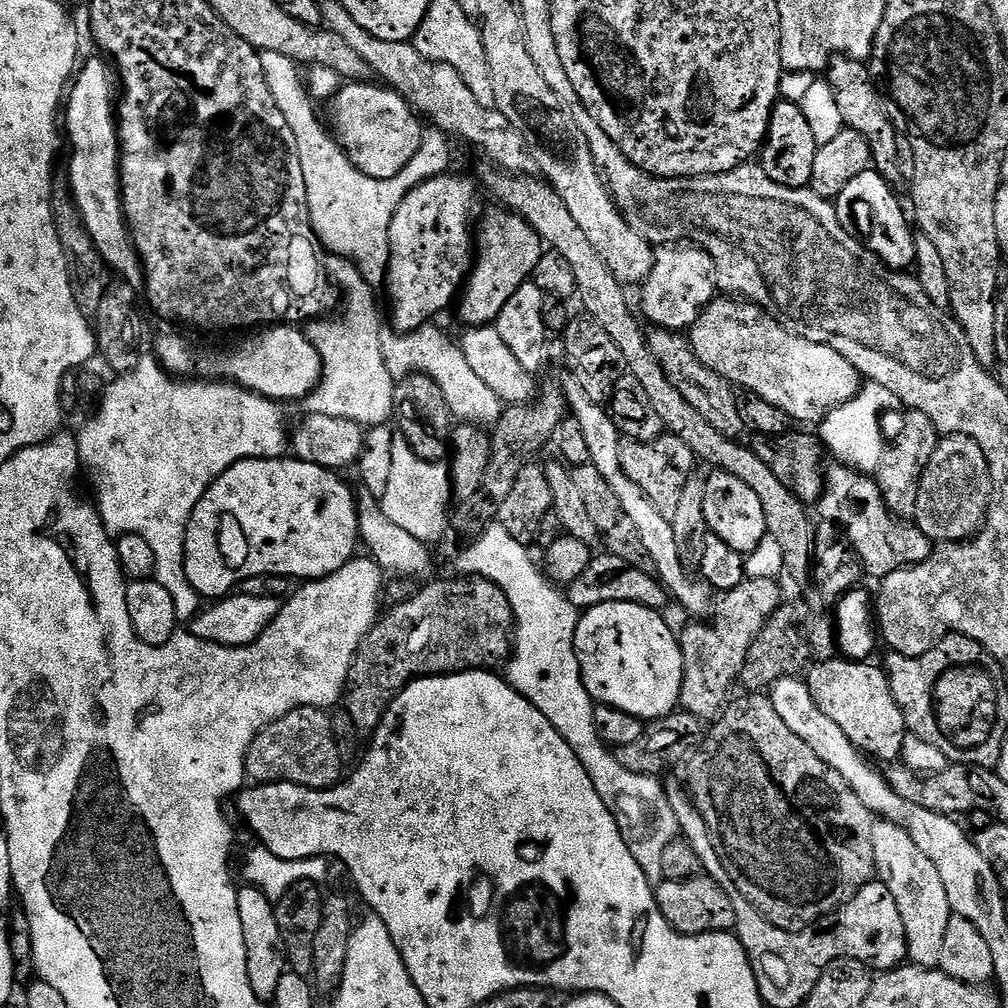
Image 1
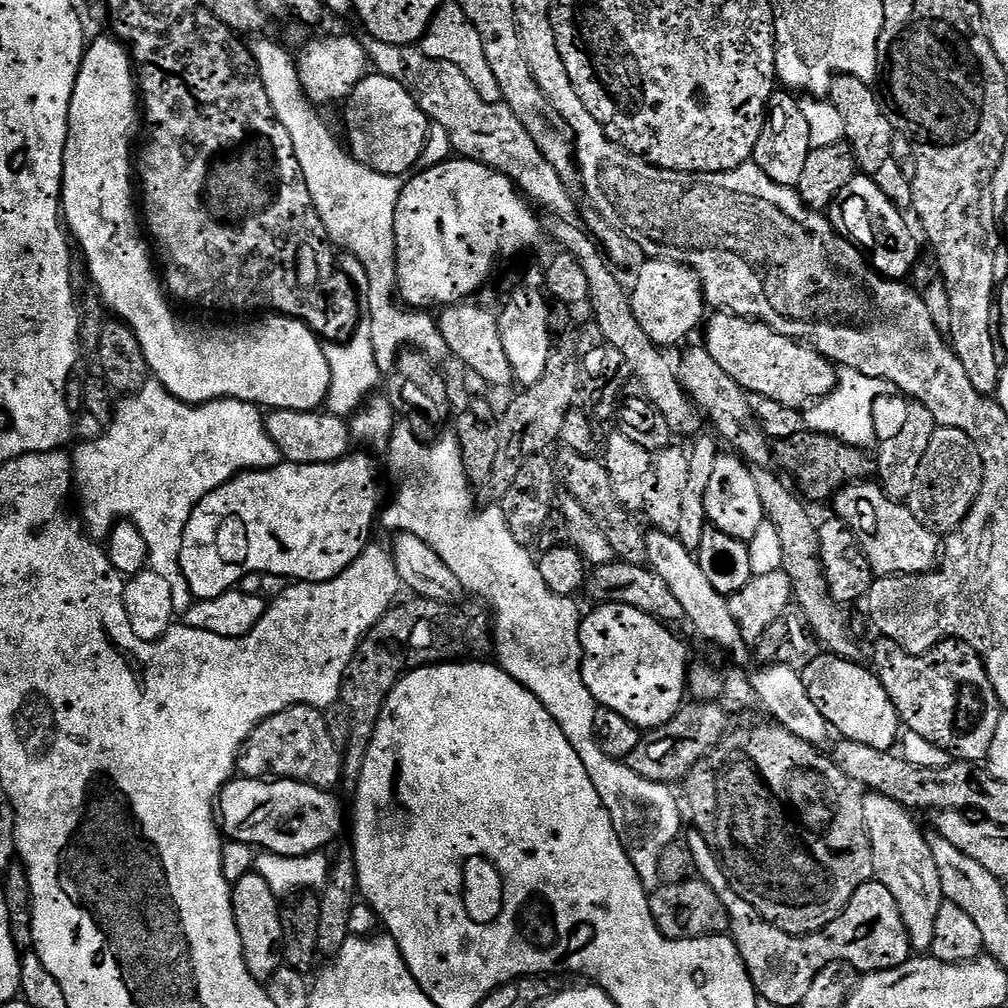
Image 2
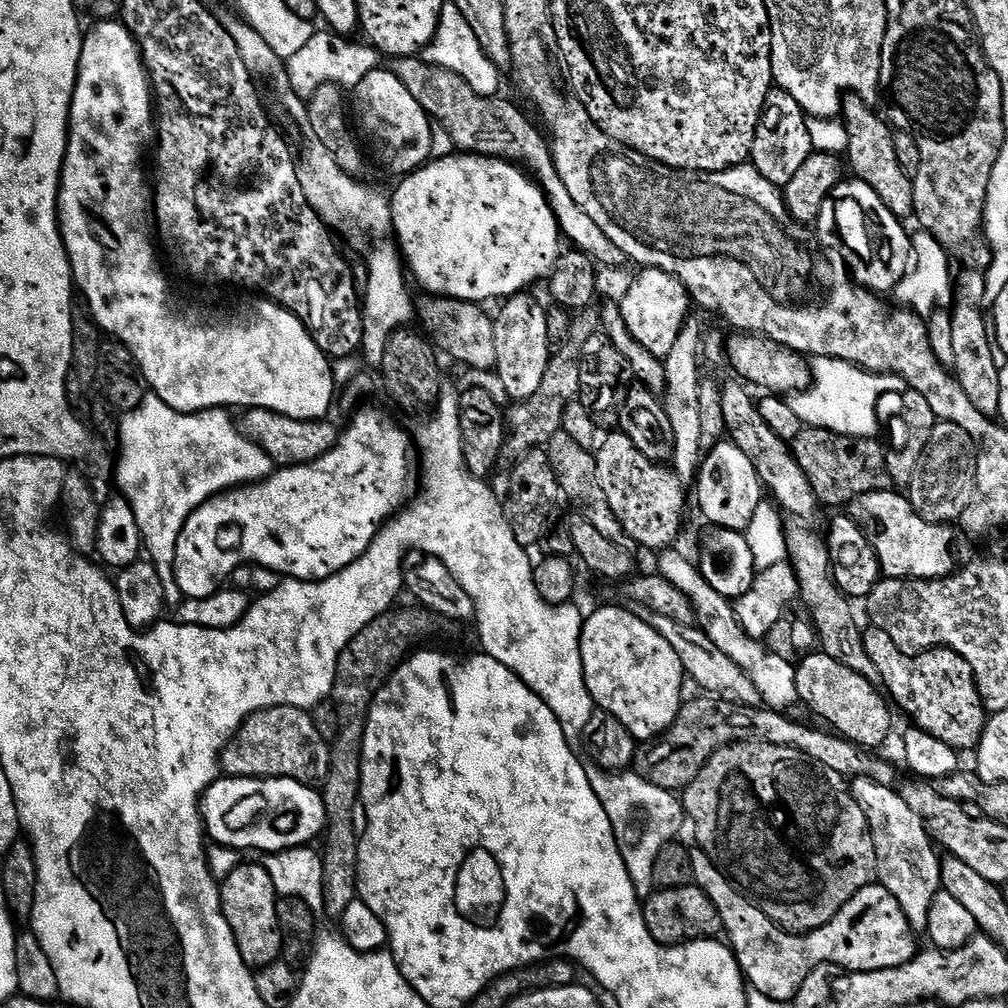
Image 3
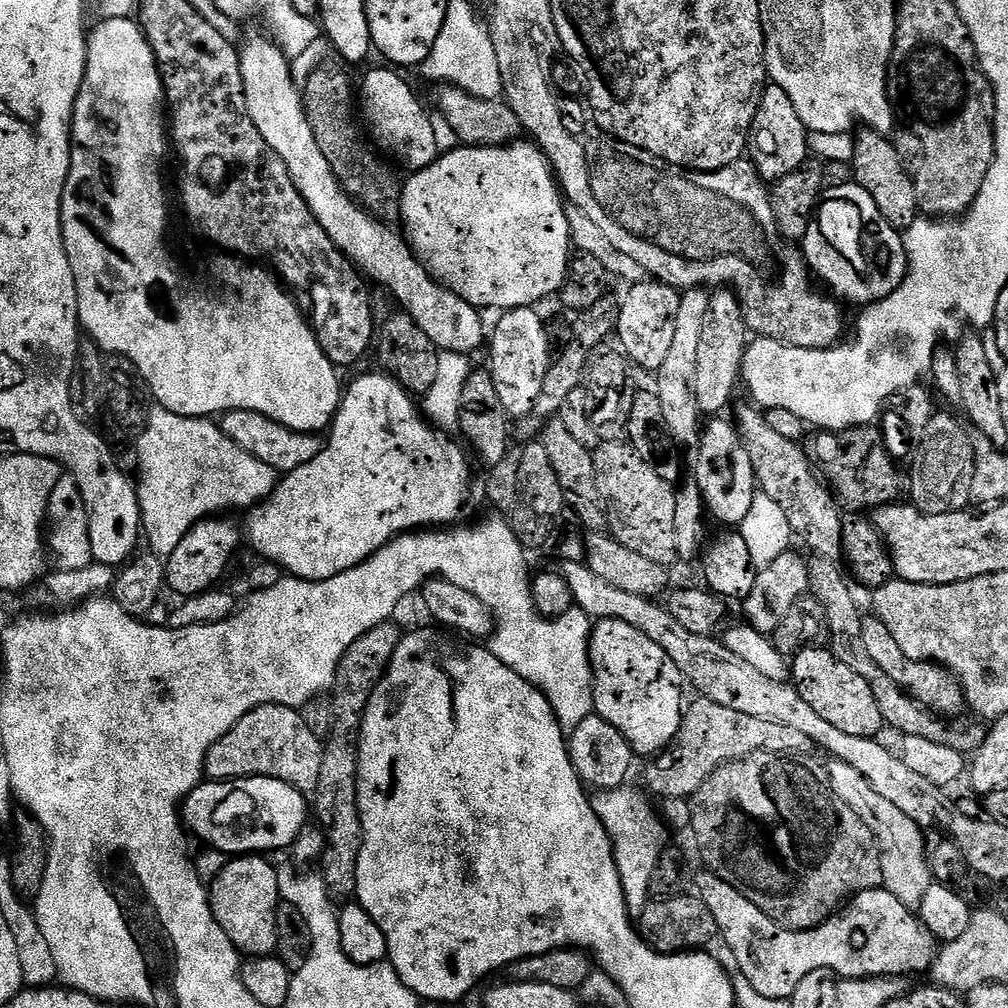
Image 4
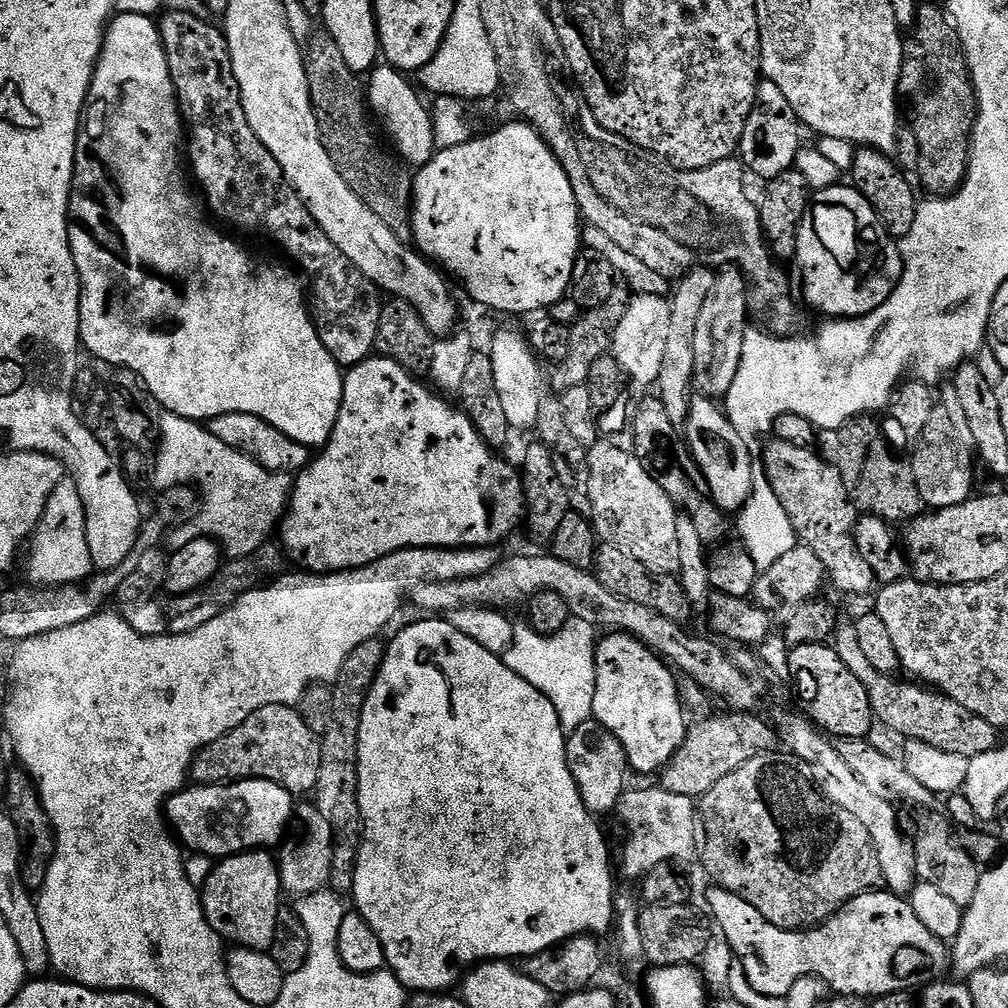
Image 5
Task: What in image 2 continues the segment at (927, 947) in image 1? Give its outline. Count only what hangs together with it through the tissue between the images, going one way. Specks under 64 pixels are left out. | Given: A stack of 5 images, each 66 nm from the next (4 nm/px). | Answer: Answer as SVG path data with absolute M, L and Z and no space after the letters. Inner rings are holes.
M867 793L864 796L864 819L874 858L873 877L886 886L898 903L899 914L906 926L909 947L917 953L927 953L933 944L935 921L944 903L941 876L931 843L924 836L911 811L884 795Z

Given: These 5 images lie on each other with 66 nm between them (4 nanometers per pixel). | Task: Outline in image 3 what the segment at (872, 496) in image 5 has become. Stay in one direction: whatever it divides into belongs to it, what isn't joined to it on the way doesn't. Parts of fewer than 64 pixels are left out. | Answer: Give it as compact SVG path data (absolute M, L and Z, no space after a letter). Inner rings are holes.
M806 426L802 434L791 441L790 447L798 466L802 466L802 474L810 478L810 486L814 486L814 494L820 499L821 505L825 509L840 510L862 494L886 492L893 487L888 473L886 448L878 441L871 436L843 436L831 428Z

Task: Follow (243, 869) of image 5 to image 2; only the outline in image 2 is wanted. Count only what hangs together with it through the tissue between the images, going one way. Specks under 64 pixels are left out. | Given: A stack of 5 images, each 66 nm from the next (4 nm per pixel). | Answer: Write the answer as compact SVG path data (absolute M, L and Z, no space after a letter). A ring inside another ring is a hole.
M254 870L232 884L232 909L234 922L238 926L238 934L244 947L244 961L250 974L261 982L266 982L282 966L282 949L284 931L280 921L280 900L266 886L266 878L262 878Z

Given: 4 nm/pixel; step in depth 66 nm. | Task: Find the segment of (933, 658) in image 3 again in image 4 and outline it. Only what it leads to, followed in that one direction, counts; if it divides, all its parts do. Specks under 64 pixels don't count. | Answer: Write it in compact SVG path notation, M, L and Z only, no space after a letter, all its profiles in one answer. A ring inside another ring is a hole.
M874 614L865 615L861 624L861 639L871 660L879 670L882 670L892 682L900 687L902 692L908 693L921 707L927 708L929 712L935 713L941 718L956 718L960 716L958 715L960 711L965 711L964 692L960 689L959 683L947 671L941 670L931 662L906 658L906 654L902 654L898 642L894 642L890 630L886 630L886 626Z

